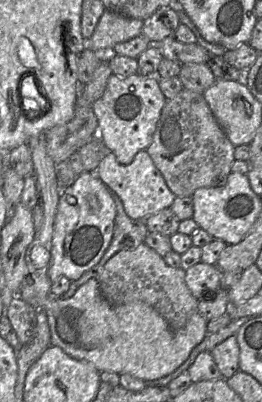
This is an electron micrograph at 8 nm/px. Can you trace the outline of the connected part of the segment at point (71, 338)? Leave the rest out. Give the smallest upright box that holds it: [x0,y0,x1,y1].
[37,278,209,381]

